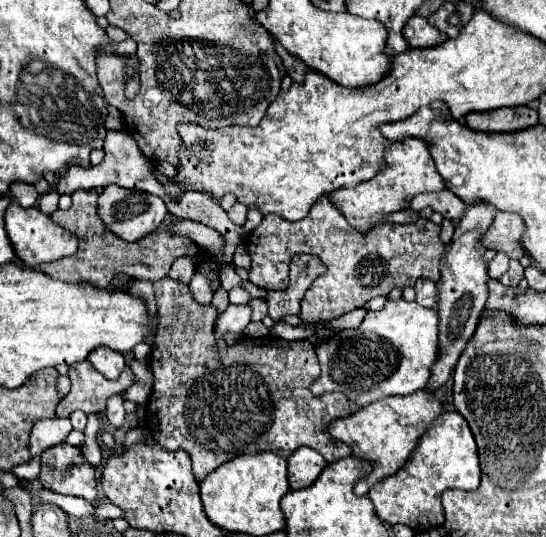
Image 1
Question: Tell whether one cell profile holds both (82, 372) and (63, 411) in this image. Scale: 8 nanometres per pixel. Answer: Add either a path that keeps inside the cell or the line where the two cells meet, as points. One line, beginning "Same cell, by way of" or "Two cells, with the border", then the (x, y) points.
Same cell, by way of (85, 393)

